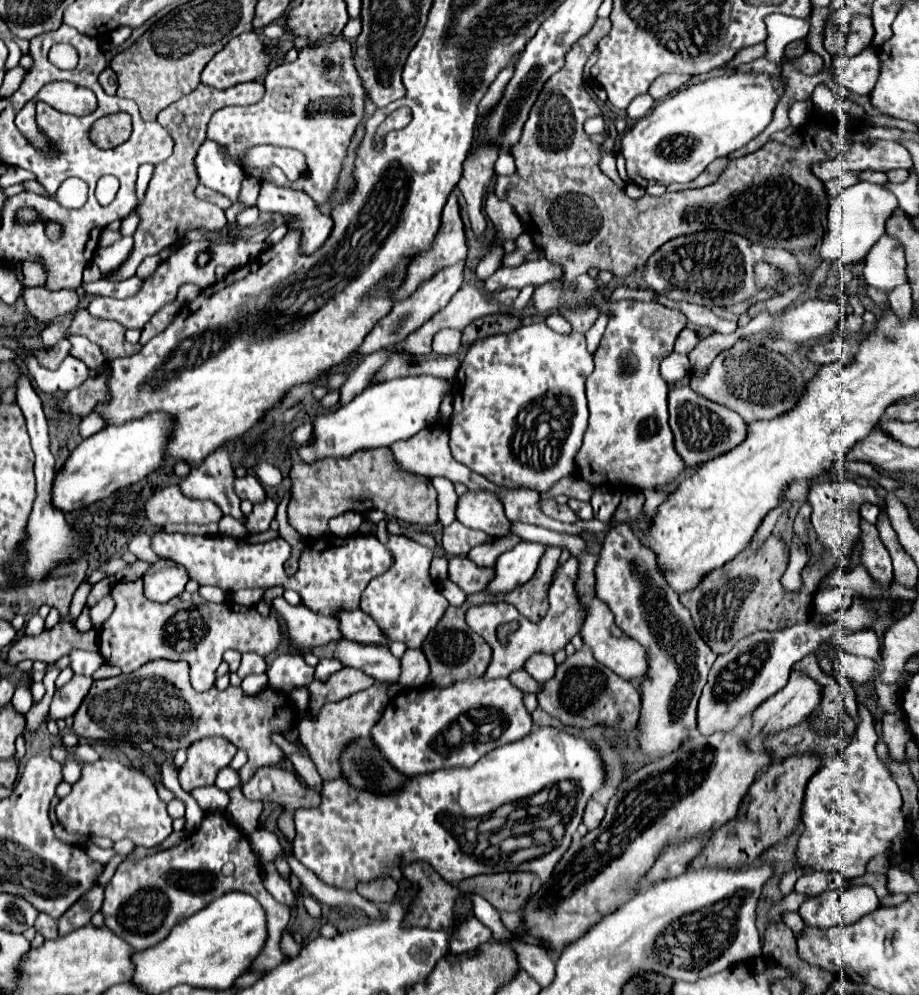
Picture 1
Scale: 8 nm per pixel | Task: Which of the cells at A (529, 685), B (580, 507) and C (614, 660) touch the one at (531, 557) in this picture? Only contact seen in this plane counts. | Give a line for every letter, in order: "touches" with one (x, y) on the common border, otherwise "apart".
A: apart
B: apart
C: touches (535, 541)

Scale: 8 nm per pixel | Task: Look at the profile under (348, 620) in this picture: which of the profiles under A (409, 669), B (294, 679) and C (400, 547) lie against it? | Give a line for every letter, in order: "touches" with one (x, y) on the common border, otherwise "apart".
A: apart
B: apart
C: touches (371, 617)

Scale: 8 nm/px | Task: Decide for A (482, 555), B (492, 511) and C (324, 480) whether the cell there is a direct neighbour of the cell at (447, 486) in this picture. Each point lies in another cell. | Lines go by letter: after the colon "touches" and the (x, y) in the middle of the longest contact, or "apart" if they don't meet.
A: apart
B: touches (456, 508)
C: touches (436, 498)

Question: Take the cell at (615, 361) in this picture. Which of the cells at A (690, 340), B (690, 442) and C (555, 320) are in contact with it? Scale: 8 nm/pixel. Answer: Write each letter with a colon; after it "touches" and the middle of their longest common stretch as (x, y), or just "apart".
A: touches (677, 336)
B: touches (672, 432)
C: touches (553, 313)

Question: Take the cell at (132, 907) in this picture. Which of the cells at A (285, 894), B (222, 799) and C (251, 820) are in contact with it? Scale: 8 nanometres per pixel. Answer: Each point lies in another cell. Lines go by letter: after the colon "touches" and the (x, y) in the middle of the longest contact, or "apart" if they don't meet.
A: touches (269, 893)
B: touches (214, 811)
C: touches (234, 825)

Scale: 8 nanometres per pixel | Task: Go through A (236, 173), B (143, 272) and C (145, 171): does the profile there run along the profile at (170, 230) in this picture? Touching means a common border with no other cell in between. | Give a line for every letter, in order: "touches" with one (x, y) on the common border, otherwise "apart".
A: touches (195, 163)
B: touches (142, 260)
C: touches (148, 182)

